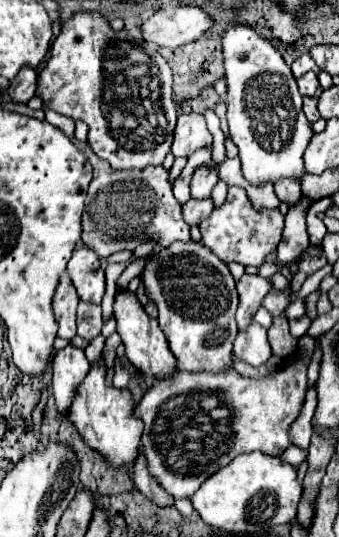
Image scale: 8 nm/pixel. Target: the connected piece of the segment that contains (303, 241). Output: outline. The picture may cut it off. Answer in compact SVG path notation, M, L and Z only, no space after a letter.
M302 196L294 206L290 206L286 214L286 228L277 246L277 259L287 263L294 260L308 248L308 232L306 232L306 212L312 206L312 200Z

